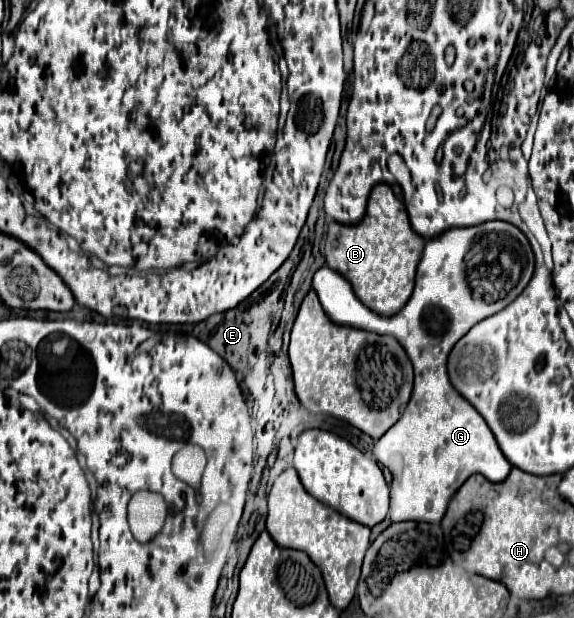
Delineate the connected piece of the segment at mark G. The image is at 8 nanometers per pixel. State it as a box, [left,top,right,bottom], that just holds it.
[312,221,534,523]

